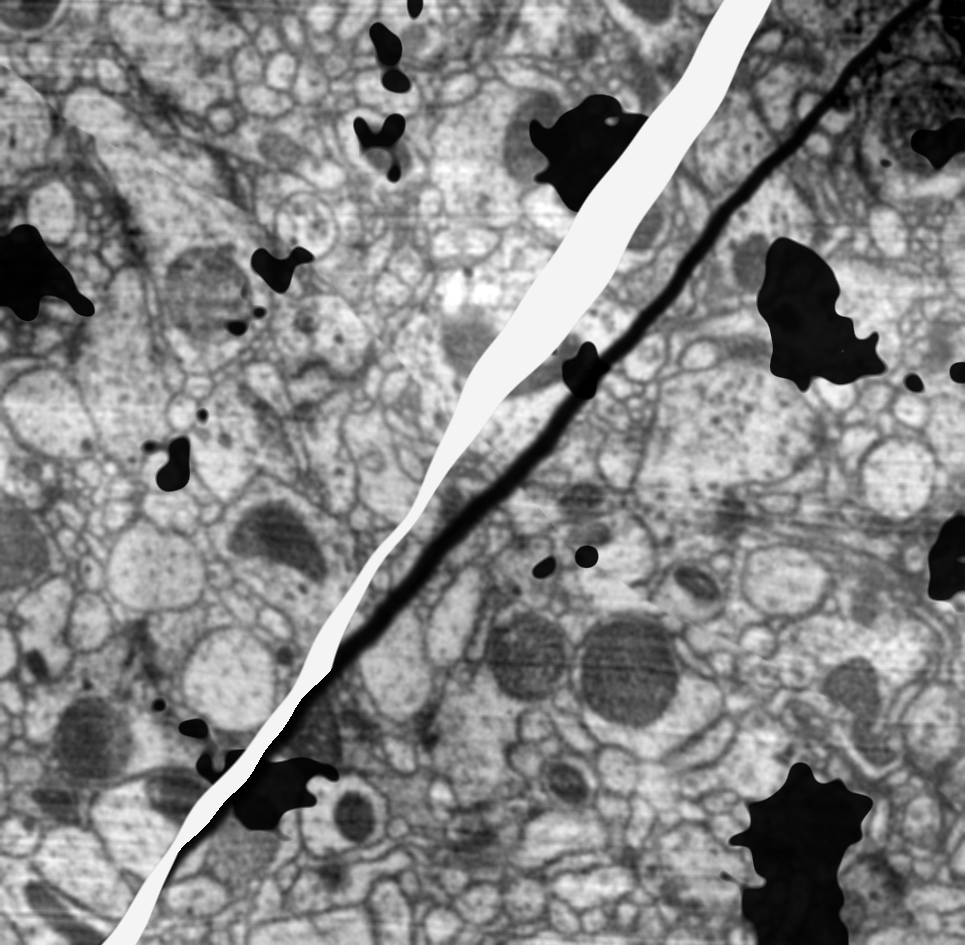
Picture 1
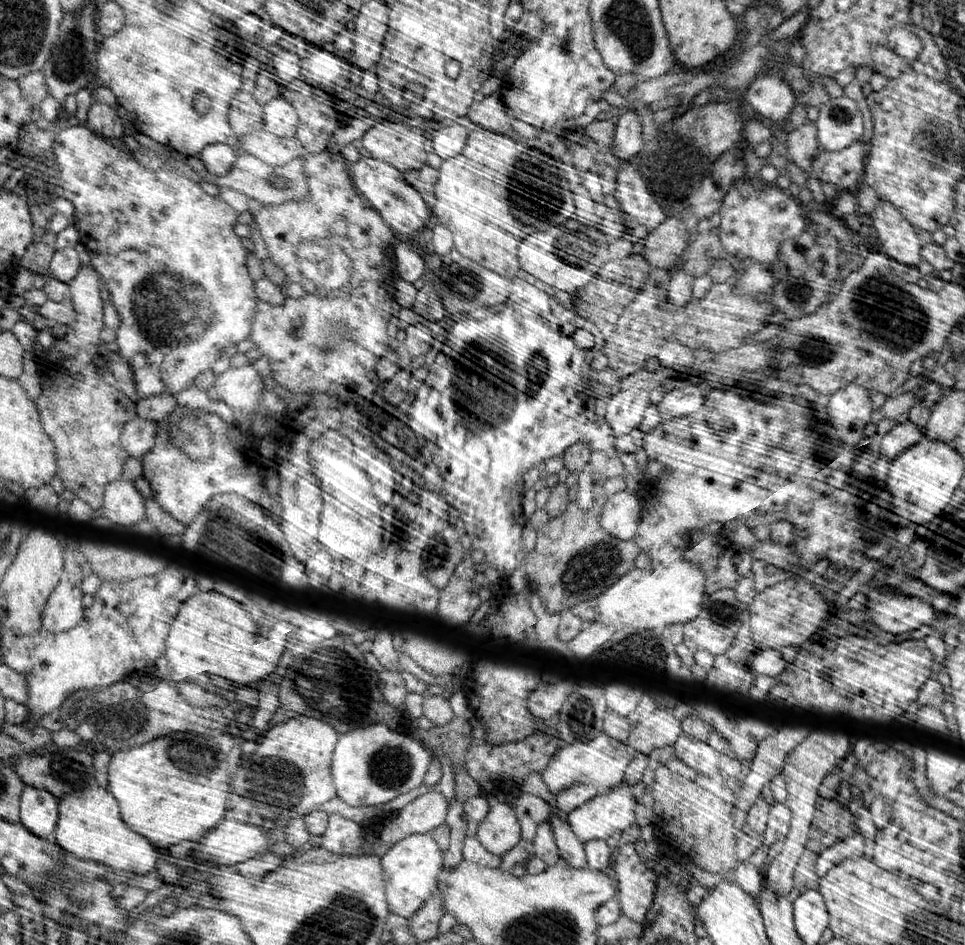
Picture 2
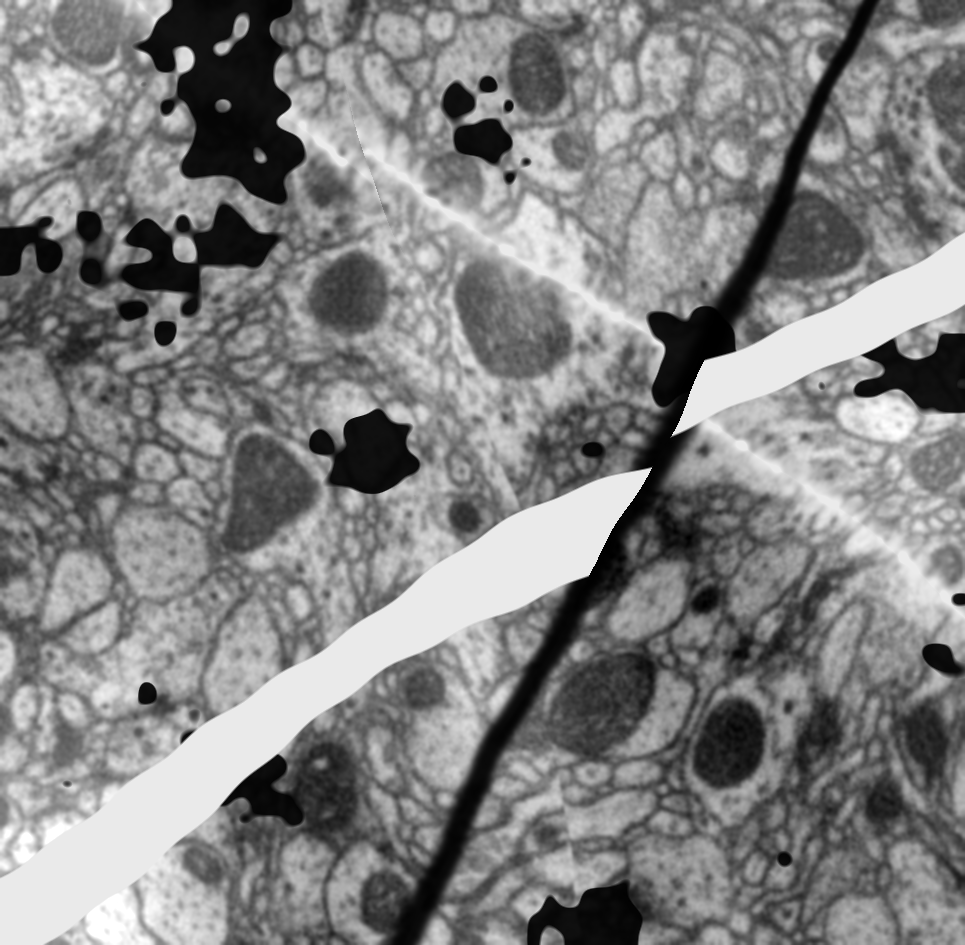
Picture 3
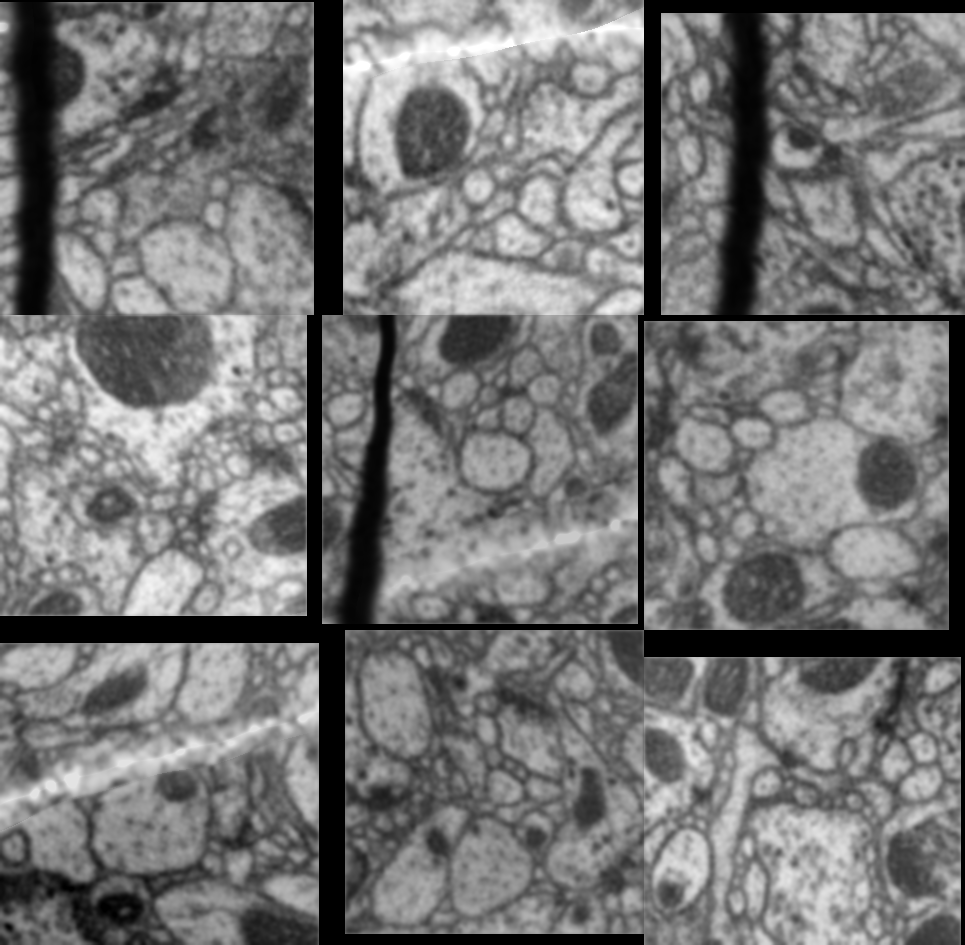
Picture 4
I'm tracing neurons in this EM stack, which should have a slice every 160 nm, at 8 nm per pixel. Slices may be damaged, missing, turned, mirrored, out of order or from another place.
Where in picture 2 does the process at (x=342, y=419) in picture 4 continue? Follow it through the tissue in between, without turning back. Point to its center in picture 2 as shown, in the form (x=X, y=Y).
(x=677, y=404)

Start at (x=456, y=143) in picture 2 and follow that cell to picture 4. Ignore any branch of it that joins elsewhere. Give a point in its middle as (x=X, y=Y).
(x=753, y=432)

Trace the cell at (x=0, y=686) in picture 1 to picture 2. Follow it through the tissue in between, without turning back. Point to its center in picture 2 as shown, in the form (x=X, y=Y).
(x=14, y=685)

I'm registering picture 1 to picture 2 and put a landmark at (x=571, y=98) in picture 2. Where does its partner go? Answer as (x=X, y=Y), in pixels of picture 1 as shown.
(x=579, y=45)

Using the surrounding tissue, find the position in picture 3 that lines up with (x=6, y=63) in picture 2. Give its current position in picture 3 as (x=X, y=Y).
(x=86, y=68)

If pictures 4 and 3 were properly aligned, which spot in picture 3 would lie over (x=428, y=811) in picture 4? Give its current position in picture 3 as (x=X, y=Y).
(x=83, y=489)

